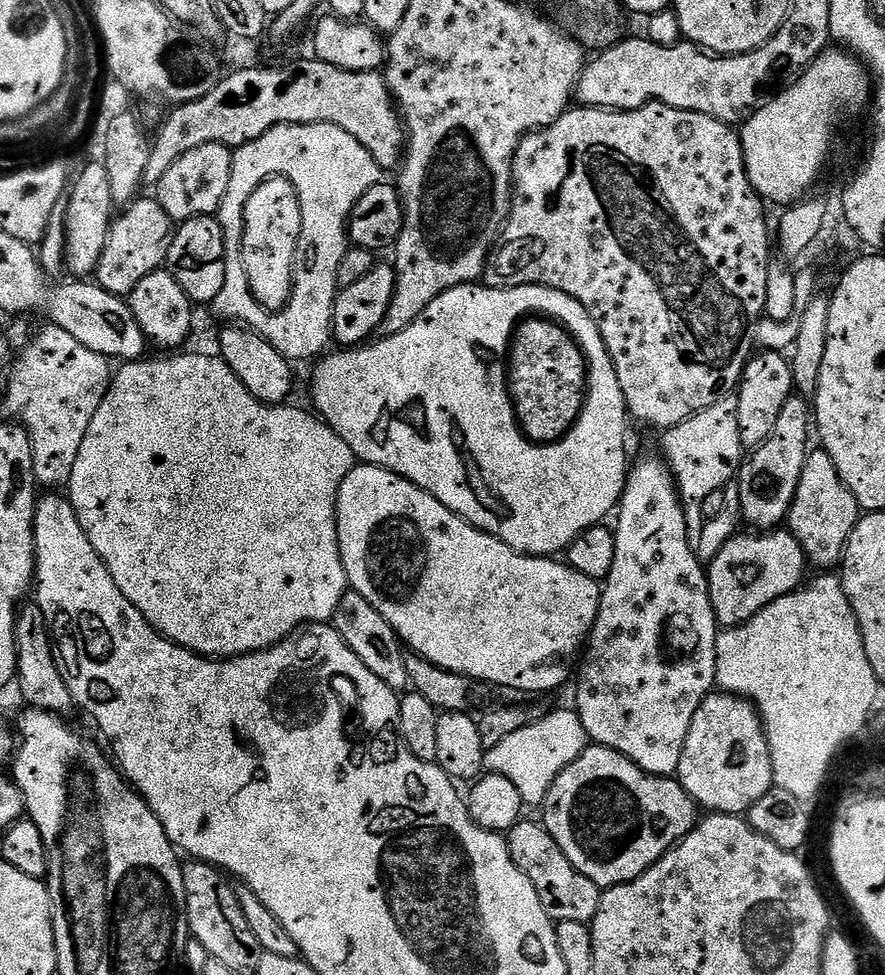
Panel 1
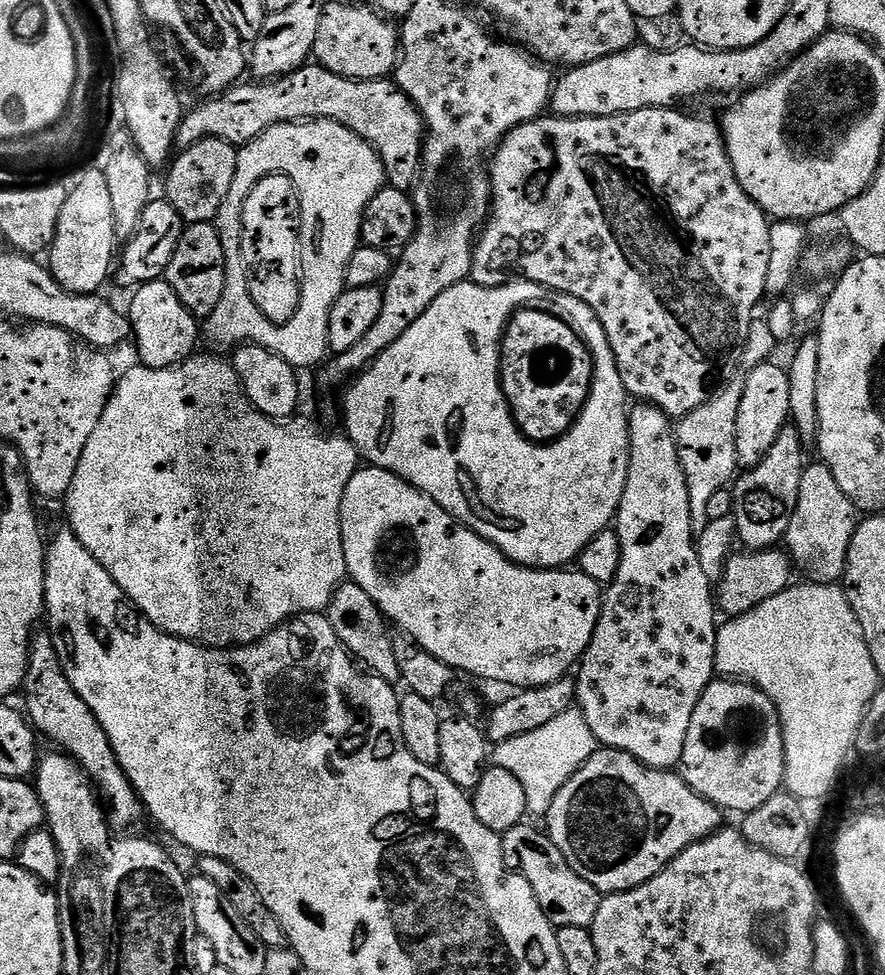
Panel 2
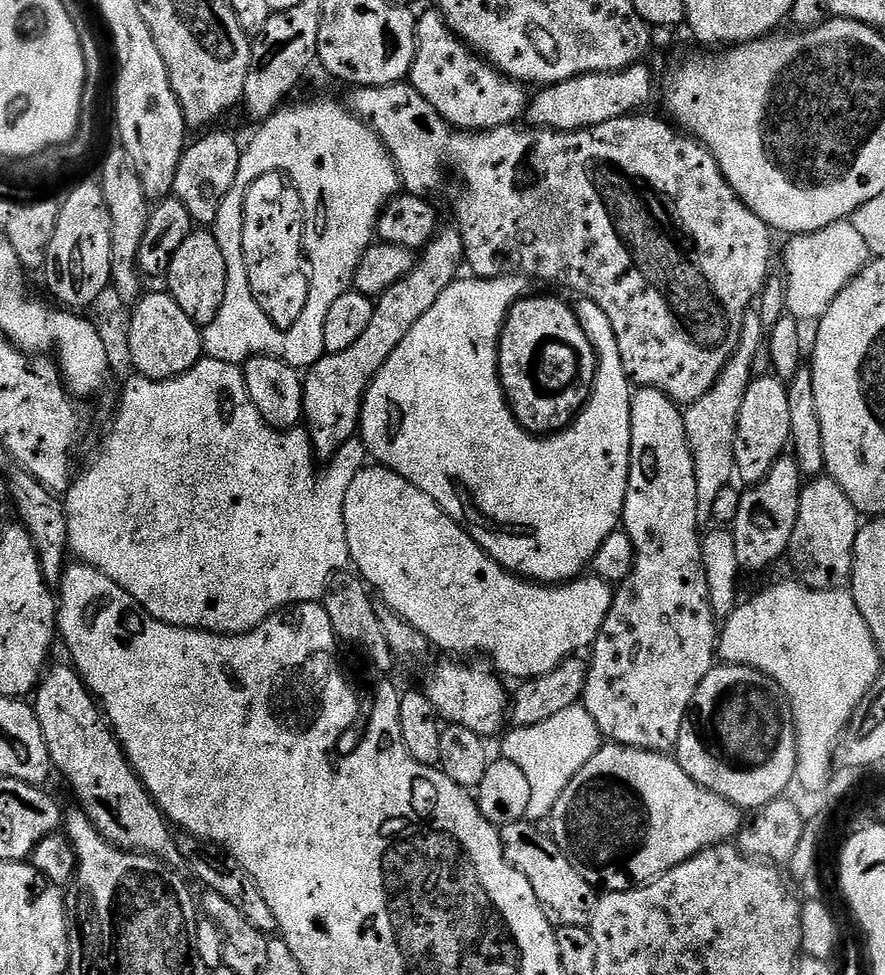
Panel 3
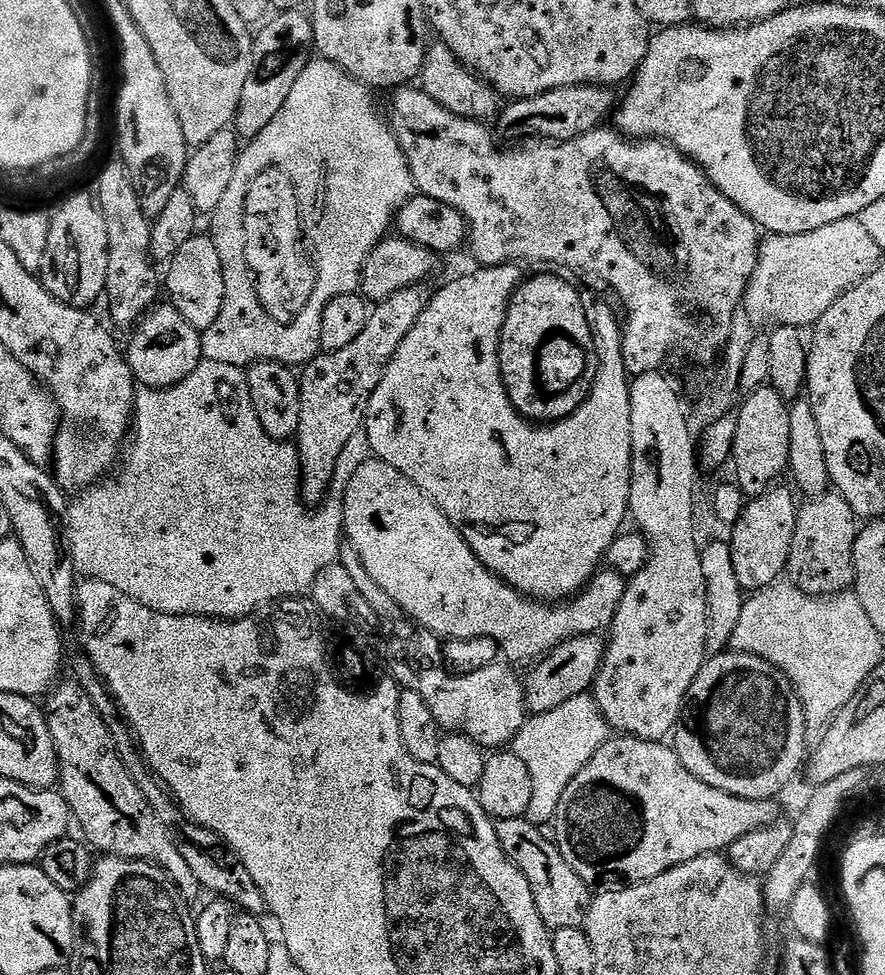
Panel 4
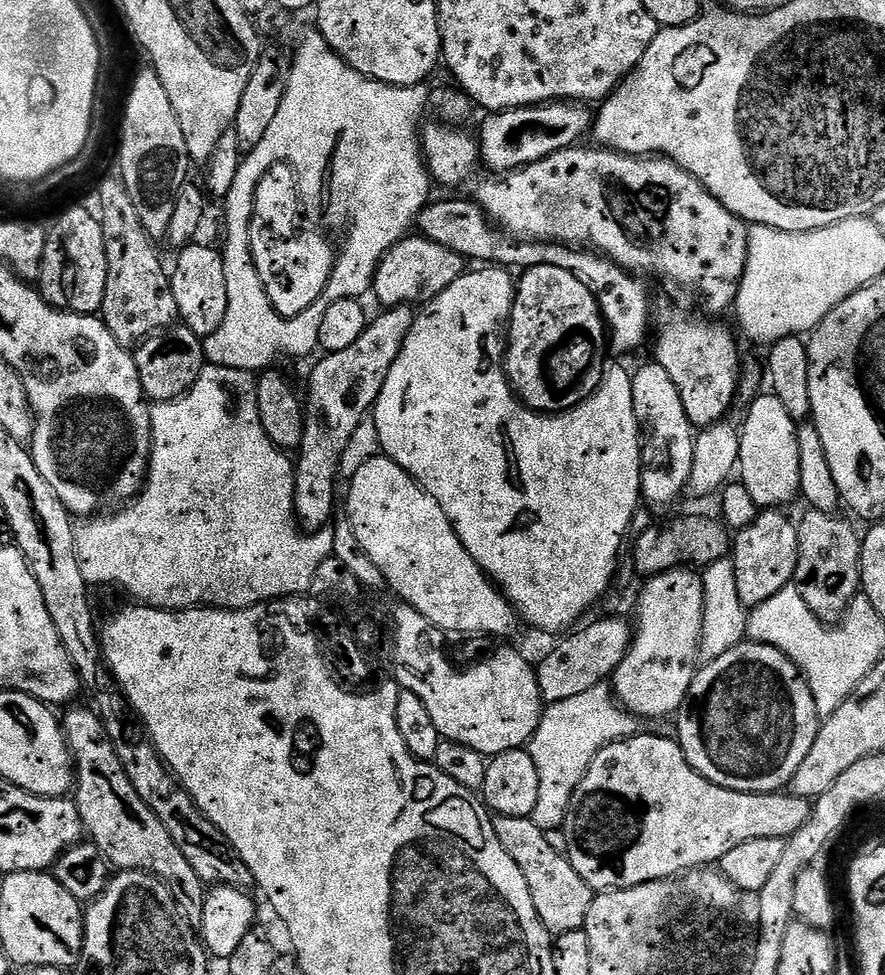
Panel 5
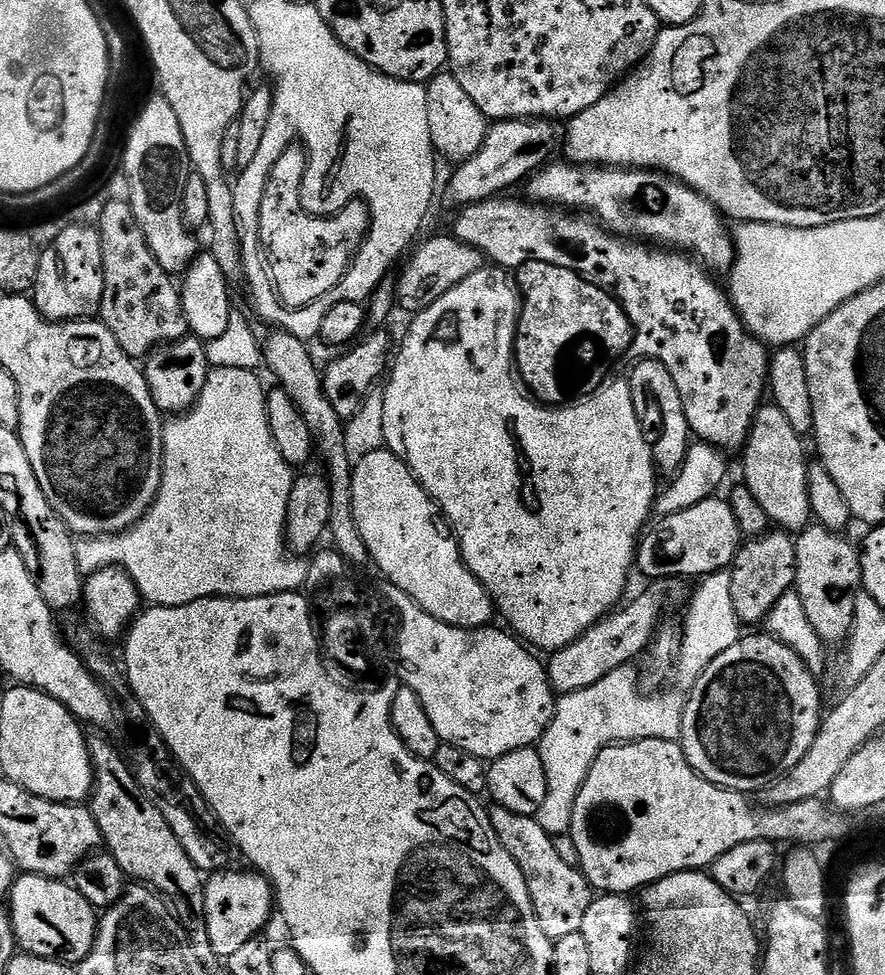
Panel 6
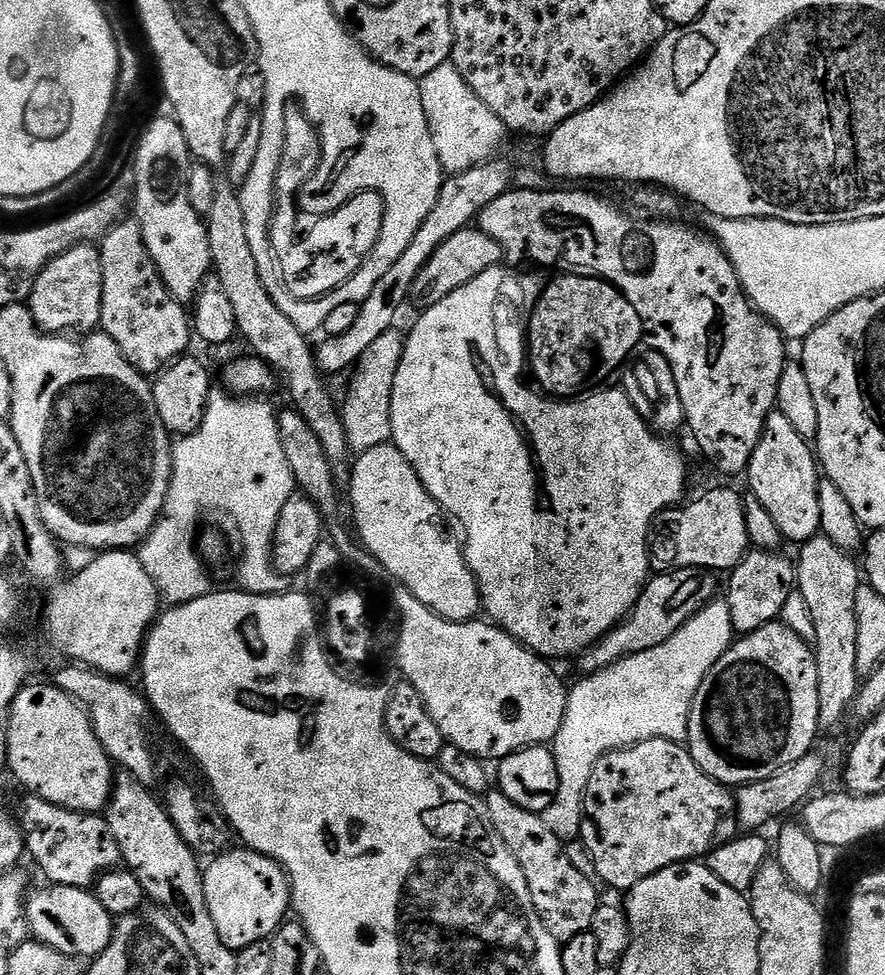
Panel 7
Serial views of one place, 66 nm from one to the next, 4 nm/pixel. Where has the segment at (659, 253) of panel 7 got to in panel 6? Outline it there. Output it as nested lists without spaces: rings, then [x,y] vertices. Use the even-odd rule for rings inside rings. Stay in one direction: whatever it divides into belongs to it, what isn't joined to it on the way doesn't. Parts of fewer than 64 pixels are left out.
[[[508,198],[483,200],[459,209],[450,228],[451,235],[484,253],[495,267],[515,270],[524,262],[553,263],[554,266],[576,271],[590,283],[611,293],[632,323],[635,340],[631,351],[637,352],[637,357],[662,362],[662,366],[670,370],[670,378],[674,378],[674,386],[678,386],[678,394],[682,398],[682,410],[691,435],[697,441],[728,454],[735,448],[736,451],[743,449],[748,443],[756,412],[766,396],[770,352],[764,341],[756,339],[740,320],[729,293],[725,289],[723,292],[712,281],[715,279],[708,269],[699,260],[679,250],[669,250],[664,246],[651,248],[647,243],[621,238],[587,215],[560,206],[529,202],[524,198],[504,199]]]

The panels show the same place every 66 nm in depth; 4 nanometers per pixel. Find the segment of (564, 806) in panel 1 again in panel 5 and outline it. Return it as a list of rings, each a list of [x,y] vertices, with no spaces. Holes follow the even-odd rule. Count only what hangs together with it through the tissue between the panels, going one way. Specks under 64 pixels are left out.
[[[637,734],[628,737],[627,740],[616,740],[612,744],[607,744],[590,762],[590,770],[586,770],[582,782],[578,782],[578,790],[574,790],[574,794],[570,798],[570,806],[566,810],[562,829],[562,837],[564,836],[562,848],[568,861],[574,866],[574,870],[578,870],[582,882],[590,885],[593,893],[599,894],[617,888],[633,888],[655,880],[670,880],[698,868],[719,865],[721,858],[729,850],[734,850],[734,846],[742,846],[742,842],[754,842],[754,838],[778,838],[785,841],[810,818],[812,804],[802,796],[792,795],[791,791],[739,792],[723,788],[706,778],[702,778],[702,774],[698,774],[698,770],[694,770],[694,766],[690,766],[690,762],[684,751],[680,749],[679,743],[671,735],[668,736]]]

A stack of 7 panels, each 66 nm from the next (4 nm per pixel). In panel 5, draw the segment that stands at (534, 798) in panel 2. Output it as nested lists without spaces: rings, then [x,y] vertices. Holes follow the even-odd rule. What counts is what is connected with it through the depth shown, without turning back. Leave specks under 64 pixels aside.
[[[608,686],[591,688],[586,694],[547,705],[538,730],[526,745],[538,770],[538,803],[530,817],[534,826],[549,834],[559,833],[564,826],[570,798],[574,790],[578,790],[578,782],[582,782],[586,770],[590,770],[590,762],[607,744],[637,735],[636,724],[637,717],[620,707]]]

